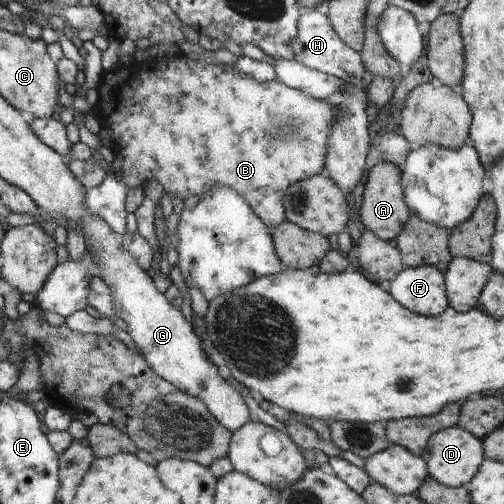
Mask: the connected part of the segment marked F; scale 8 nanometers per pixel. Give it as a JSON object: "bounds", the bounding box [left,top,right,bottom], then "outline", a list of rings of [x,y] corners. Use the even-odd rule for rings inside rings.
{"bounds":[389,265,449,317],"outline":[[[432,265],[405,267],[391,280],[389,293],[404,308],[425,317],[435,317],[449,307],[444,275]]]}

